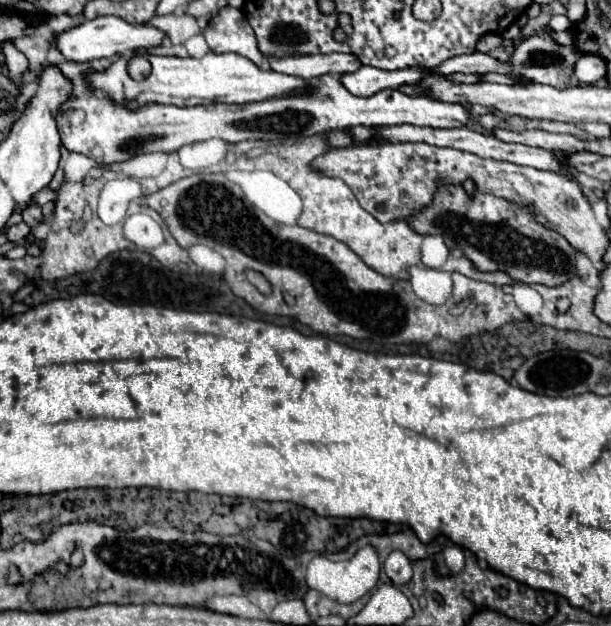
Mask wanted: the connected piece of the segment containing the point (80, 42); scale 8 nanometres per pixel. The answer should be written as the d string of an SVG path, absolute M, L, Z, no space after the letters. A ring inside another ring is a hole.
M107 16L107 18L95 18L95 20L85 20L73 30L67 30L57 36L55 44L59 52L75 62L91 62L95 58L111 58L115 54L127 54L127 52L137 52L139 48L155 48L165 42L167 34L161 32L159 28L151 24L143 26L131 26L129 22L123 22L121 18Z

